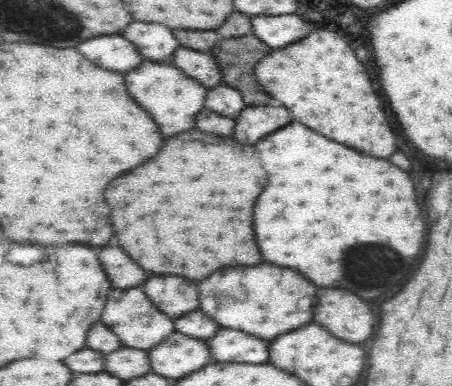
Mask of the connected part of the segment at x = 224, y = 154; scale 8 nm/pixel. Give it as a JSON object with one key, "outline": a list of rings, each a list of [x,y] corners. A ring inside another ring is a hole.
{"outline":[[[195,127],[181,131],[181,134],[175,134],[171,138],[167,138],[161,146],[161,150],[157,150],[157,154],[149,160],[145,160],[141,166],[137,166],[135,170],[129,170],[127,174],[121,174],[117,176],[113,182],[109,182],[109,186],[105,186],[105,202],[109,204],[111,208],[111,220],[115,216],[115,226],[113,228],[113,236],[117,238],[117,246],[125,250],[125,254],[137,264],[141,266],[143,270],[151,272],[151,274],[177,274],[177,276],[185,276],[189,280],[201,280],[205,276],[209,276],[211,272],[215,270],[221,270],[223,266],[233,266],[233,264],[245,264],[245,266],[253,266],[253,264],[259,264],[261,262],[261,256],[259,256],[259,250],[255,246],[255,240],[253,240],[253,230],[251,230],[251,208],[253,208],[253,202],[259,194],[259,190],[263,188],[265,184],[265,172],[261,168],[261,162],[259,162],[259,154],[253,146],[245,146],[245,144],[239,144],[235,142],[234,138],[230,136],[213,136],[197,130]],[[177,186],[185,186],[189,192],[169,192],[169,188],[177,188]],[[133,204],[133,224],[125,222],[129,218],[129,214],[125,210],[129,210],[129,206]]]}

